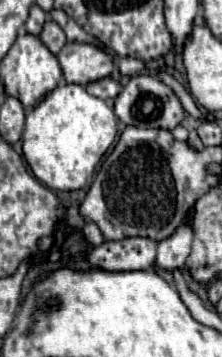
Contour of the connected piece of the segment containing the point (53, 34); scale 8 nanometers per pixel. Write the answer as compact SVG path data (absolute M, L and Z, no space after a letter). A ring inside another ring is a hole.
M46 20L44 30L40 32L40 40L48 46L48 50L52 54L58 54L60 48L66 44L66 34L62 32L62 28L54 20Z

